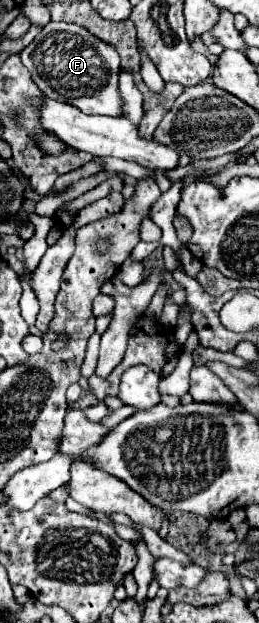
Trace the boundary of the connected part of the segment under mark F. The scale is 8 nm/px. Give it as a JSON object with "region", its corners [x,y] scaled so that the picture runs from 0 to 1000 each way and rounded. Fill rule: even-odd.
{"region":[[[193,34],[77,91],[178,156],[301,172],[332,185],[471,185],[471,156],[456,146],[463,88],[425,69],[378,63],[324,43]]]}

